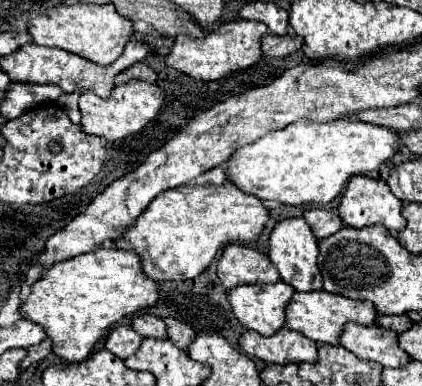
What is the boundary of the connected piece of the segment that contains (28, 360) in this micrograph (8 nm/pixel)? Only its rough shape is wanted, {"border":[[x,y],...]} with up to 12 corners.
{"border":[[44,339],[28,347],[28,356],[20,364],[21,370],[52,353],[52,341]]}

